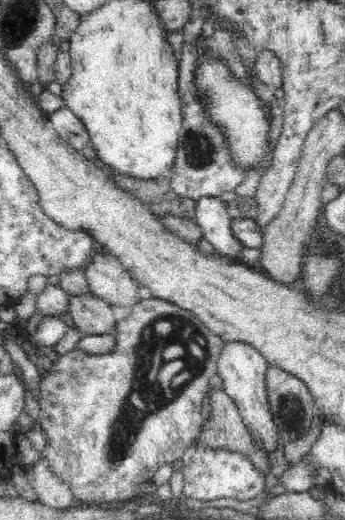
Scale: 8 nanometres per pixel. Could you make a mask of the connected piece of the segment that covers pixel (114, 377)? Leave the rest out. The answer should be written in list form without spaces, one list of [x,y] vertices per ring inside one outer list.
[[[150,298],[142,300],[132,306],[127,315],[117,322],[118,335],[115,336],[115,347],[108,354],[92,354],[82,352],[77,348],[70,352],[59,355],[48,368],[40,374],[40,414],[36,420],[36,425],[44,431],[46,437],[46,448],[40,451],[40,456],[48,459],[48,466],[54,475],[64,481],[74,498],[82,502],[127,502],[138,494],[137,487],[150,480],[156,470],[163,464],[171,465],[176,460],[181,460],[184,450],[200,434],[203,426],[201,413],[204,397],[208,396],[210,390],[210,378],[217,373],[217,360],[220,356],[221,346],[224,340],[212,333],[195,315],[189,310],[180,308],[180,305],[171,304],[170,301]]]

